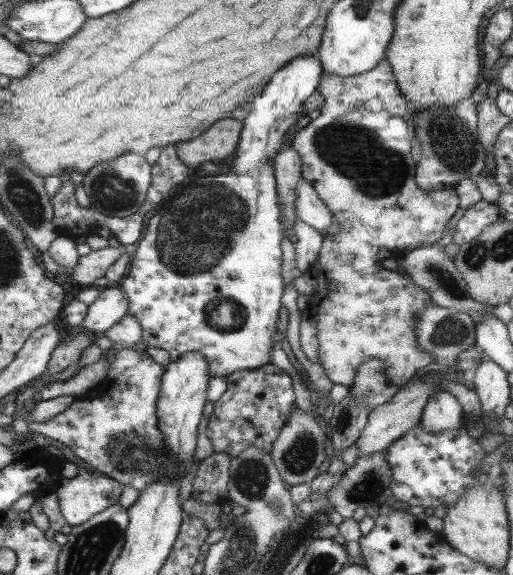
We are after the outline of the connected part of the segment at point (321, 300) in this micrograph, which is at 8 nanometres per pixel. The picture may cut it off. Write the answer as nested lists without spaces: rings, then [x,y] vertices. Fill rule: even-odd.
[[[383,59],[382,62],[377,63],[377,66],[375,66],[373,70],[363,72],[357,76],[351,76],[351,78],[341,78],[333,74],[323,74],[316,92],[324,97],[323,106],[319,108],[319,116],[309,121],[305,127],[294,133],[289,147],[293,148],[299,154],[302,179],[311,185],[311,188],[315,189],[315,194],[330,208],[332,218],[337,221],[337,225],[340,227],[338,234],[325,235],[322,238],[322,246],[318,251],[319,263],[315,260],[315,265],[313,265],[313,267],[319,267],[317,273],[313,275],[315,281],[317,281],[317,287],[310,295],[308,306],[305,309],[307,315],[309,315],[309,319],[315,320],[318,362],[319,365],[323,367],[323,371],[329,378],[329,381],[348,386],[353,381],[356,367],[360,363],[363,363],[363,361],[369,358],[380,359],[383,360],[383,363],[386,363],[384,374],[393,383],[399,386],[406,385],[413,377],[415,371],[419,371],[421,367],[425,367],[425,365],[429,365],[431,361],[434,361],[429,352],[423,351],[418,346],[418,337],[416,336],[416,331],[413,329],[413,326],[415,326],[415,316],[418,315],[424,307],[429,307],[434,303],[432,303],[430,293],[425,288],[415,284],[409,276],[397,274],[393,270],[387,270],[378,263],[389,258],[391,251],[397,251],[397,249],[404,251],[406,247],[419,248],[429,246],[435,241],[439,241],[441,236],[444,235],[444,230],[446,229],[445,224],[453,213],[457,211],[459,203],[458,195],[455,194],[453,188],[437,191],[421,191],[418,185],[415,184],[414,170],[416,169],[416,163],[413,162],[411,153],[409,152],[411,139],[414,138],[414,116],[411,115],[412,112],[407,106],[406,99],[403,99],[401,92],[399,92],[398,85],[395,84],[394,73],[391,72],[391,65],[387,63],[387,59]],[[366,101],[373,101],[373,103],[375,103],[375,101],[381,101],[384,104],[383,109],[377,111],[377,113],[367,111],[363,103]]]

